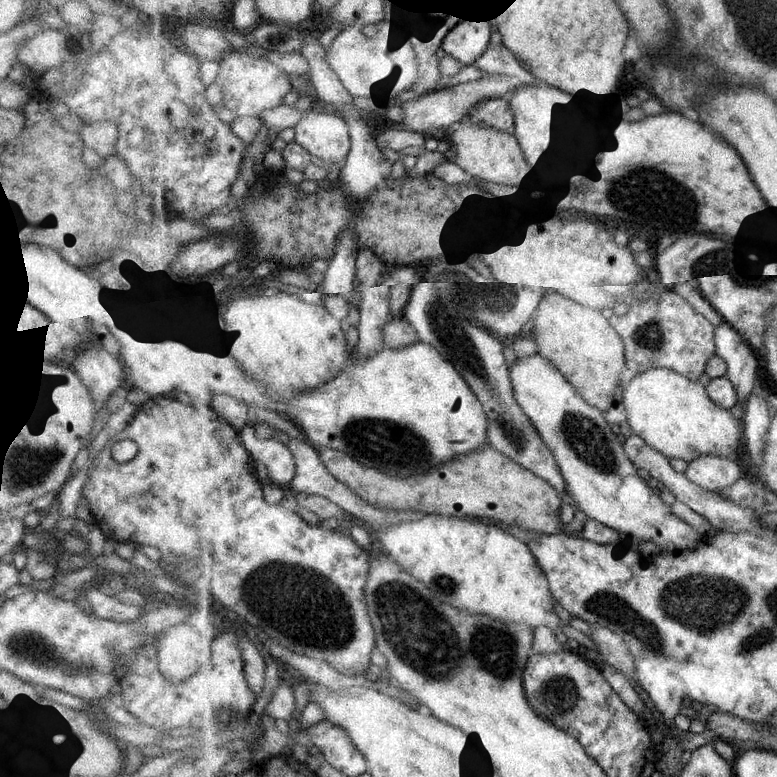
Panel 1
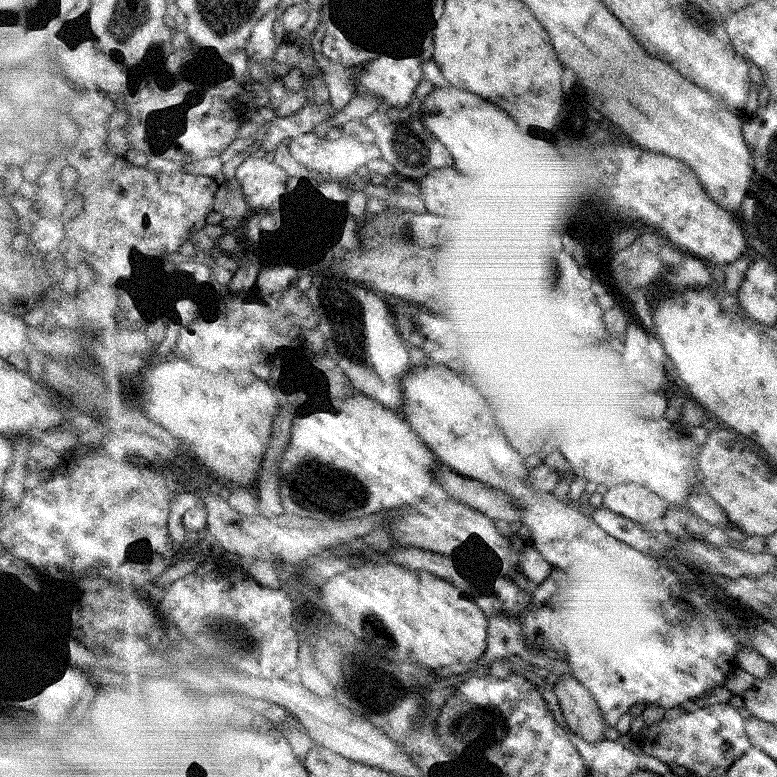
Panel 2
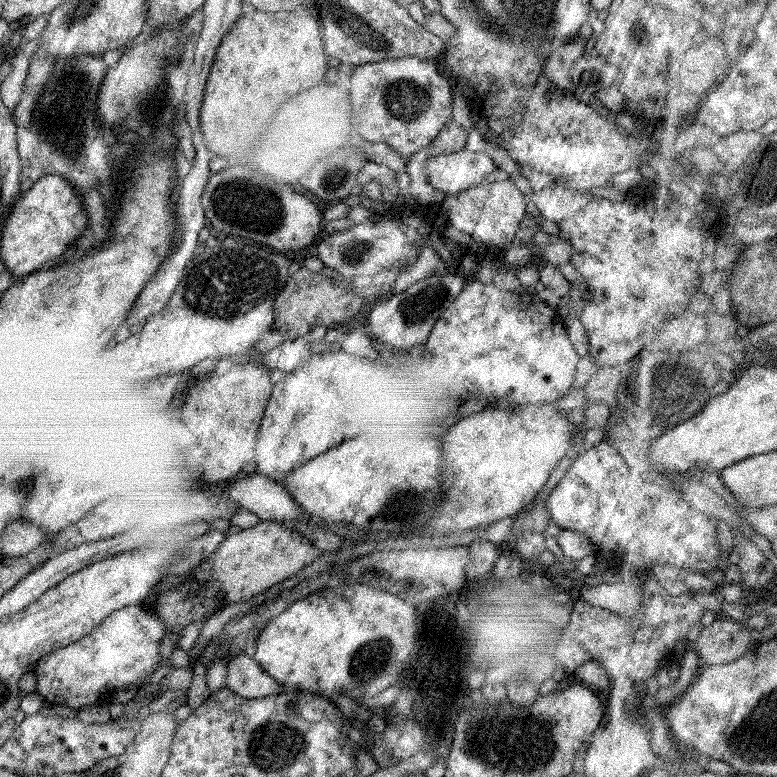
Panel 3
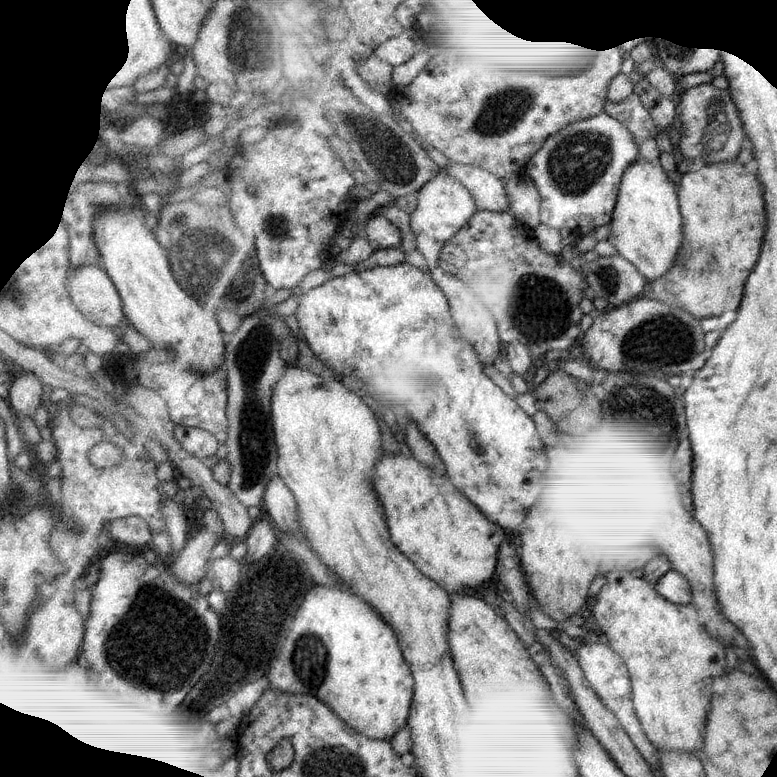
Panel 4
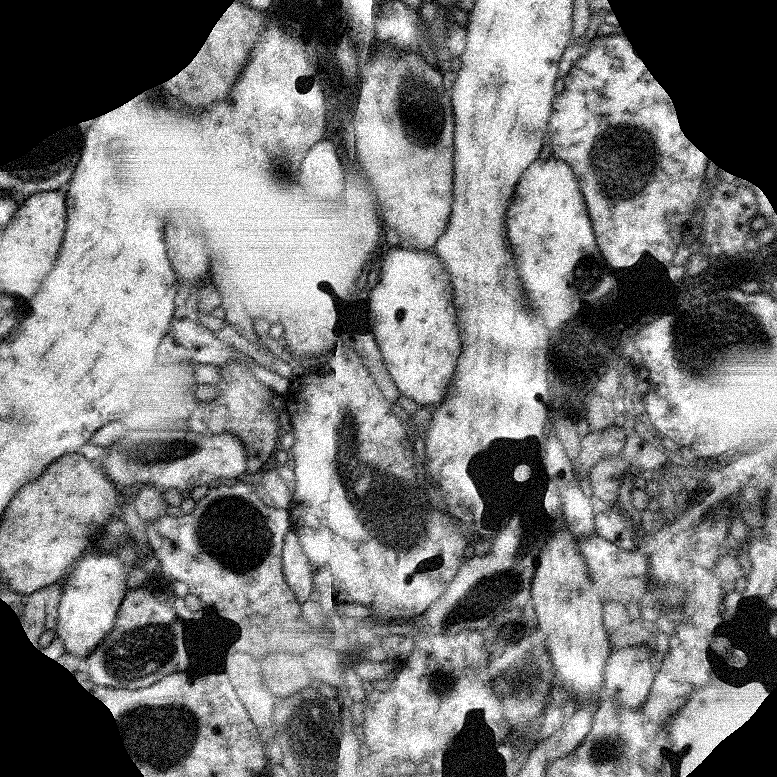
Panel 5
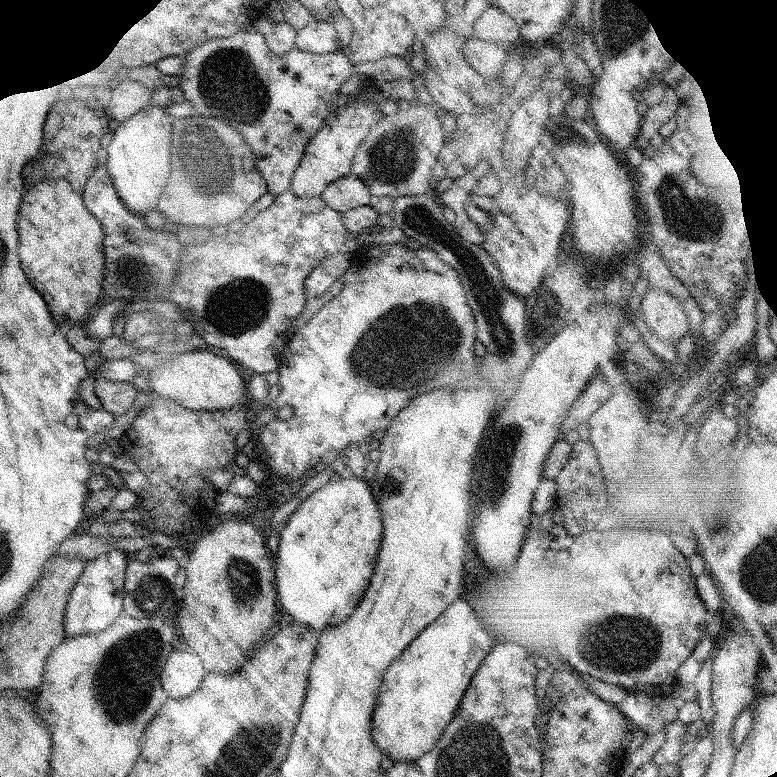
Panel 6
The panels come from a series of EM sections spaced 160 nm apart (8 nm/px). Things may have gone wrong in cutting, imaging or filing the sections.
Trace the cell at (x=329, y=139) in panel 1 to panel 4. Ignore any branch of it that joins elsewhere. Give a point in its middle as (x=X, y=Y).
(x=446, y=207)

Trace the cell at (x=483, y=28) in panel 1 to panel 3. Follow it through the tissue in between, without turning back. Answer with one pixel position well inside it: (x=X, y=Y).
(x=403, y=102)

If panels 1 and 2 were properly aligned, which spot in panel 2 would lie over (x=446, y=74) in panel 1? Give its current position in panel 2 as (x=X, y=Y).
(x=383, y=102)

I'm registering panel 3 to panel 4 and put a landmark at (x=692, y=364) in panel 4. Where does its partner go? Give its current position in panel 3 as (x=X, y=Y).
(x=205, y=214)

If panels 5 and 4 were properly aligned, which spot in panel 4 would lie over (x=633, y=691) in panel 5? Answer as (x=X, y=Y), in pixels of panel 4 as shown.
(x=98, y=299)

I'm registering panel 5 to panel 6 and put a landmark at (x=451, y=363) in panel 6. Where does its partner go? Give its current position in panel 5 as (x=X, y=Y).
(x=453, y=529)

